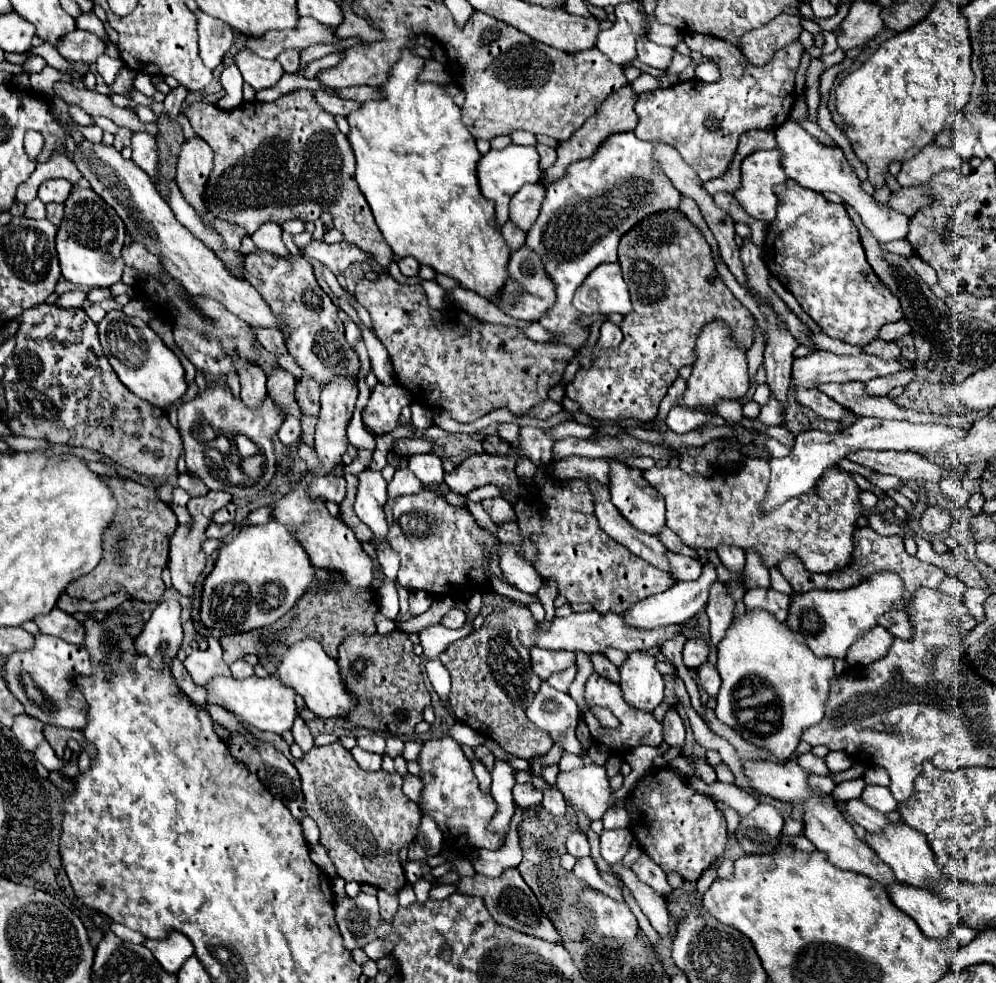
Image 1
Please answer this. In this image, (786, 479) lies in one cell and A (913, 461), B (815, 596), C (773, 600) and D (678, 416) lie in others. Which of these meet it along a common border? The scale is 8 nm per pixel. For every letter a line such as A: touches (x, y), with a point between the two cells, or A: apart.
A: touches (899, 451)
B: apart
C: apart
D: apart

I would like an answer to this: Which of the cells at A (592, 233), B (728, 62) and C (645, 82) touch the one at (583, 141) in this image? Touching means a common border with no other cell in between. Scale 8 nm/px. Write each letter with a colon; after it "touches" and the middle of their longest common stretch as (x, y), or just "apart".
A: touches (589, 157)
B: touches (635, 112)
C: touches (632, 89)

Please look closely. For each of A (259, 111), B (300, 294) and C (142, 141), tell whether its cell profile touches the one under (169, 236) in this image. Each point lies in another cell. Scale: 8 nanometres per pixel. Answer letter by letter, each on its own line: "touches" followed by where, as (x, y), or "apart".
A: apart
B: touches (266, 302)
C: touches (142, 169)

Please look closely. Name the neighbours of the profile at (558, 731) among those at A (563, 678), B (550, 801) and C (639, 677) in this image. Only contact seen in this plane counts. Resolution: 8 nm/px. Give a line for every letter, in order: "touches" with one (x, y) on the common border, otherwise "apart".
A: touches (555, 687)
B: apart
C: apart

